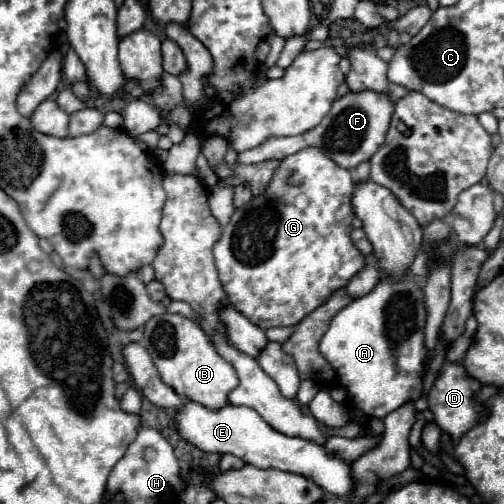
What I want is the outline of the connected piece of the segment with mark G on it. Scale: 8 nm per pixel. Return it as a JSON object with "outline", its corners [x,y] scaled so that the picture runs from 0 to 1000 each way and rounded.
{"outline":[[[609,292],[565,312],[530,379],[502,391],[486,411],[462,423],[423,494],[435,558],[454,589],[454,601],[518,653],[577,649],[645,601],[661,577],[685,569],[692,554],[728,526],[724,510],[692,470],[704,431],[696,411],[700,375],[704,363],[696,343],[669,331],[637,296]]]}

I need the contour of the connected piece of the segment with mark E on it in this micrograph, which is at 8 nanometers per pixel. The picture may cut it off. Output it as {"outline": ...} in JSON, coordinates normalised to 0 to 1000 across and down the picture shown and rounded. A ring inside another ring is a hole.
{"outline":[[[367,796],[351,815],[343,815],[343,835],[347,835],[351,859],[399,895],[438,899],[438,903],[454,899],[514,931],[542,927],[542,931],[605,942],[609,950],[629,958],[641,974],[661,978],[669,986],[692,986],[700,974],[692,919],[669,911],[665,903],[653,903],[637,883],[613,879],[597,867],[569,867],[562,859],[550,859],[518,831],[514,819],[506,819],[494,808],[446,804],[435,815],[415,815],[411,808],[387,796]]]}

